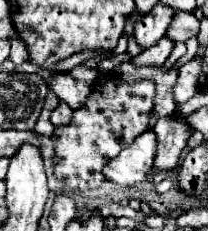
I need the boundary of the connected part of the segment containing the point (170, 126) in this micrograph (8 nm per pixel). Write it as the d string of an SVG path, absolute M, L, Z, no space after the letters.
M169 116L169 118L159 118L153 130L155 136L159 136L159 150L155 152L155 166L151 168L151 174L157 170L177 168L181 152L191 136L189 126L185 124L185 120Z

